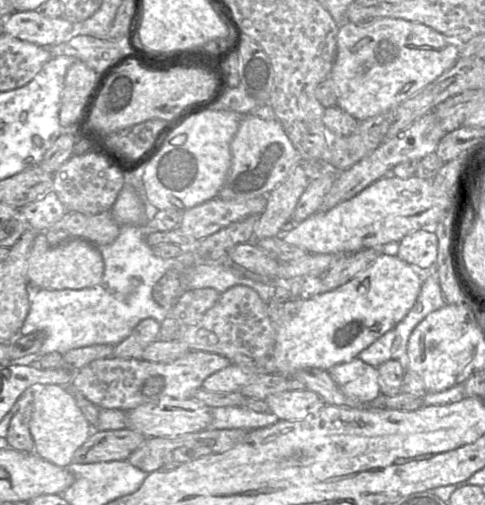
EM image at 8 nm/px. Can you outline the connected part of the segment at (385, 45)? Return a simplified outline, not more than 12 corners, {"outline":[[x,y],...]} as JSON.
{"outline":[[420,22],[339,25],[329,77],[358,121],[409,99],[461,45]]}

